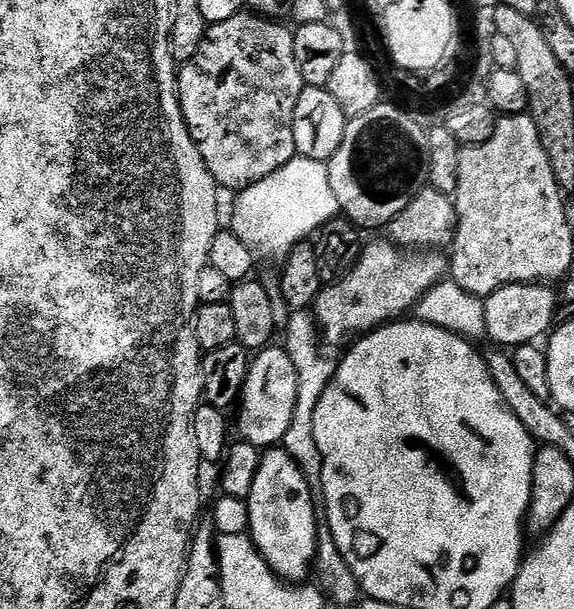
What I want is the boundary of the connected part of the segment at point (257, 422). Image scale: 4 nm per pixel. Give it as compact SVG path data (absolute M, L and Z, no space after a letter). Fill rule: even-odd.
M271 346L261 349L251 359L245 386L242 387L242 395L239 397L237 409L239 437L259 450L279 445L291 426L298 389L299 379L296 378L296 368L285 347Z

